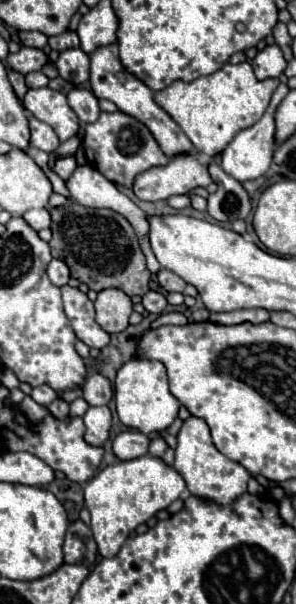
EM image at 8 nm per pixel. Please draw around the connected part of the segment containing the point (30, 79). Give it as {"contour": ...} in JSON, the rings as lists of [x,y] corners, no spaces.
{"contour":[[[33,71],[33,73],[25,75],[25,83],[29,89],[33,89],[33,87],[45,87],[49,83],[49,79],[41,71]]]}

